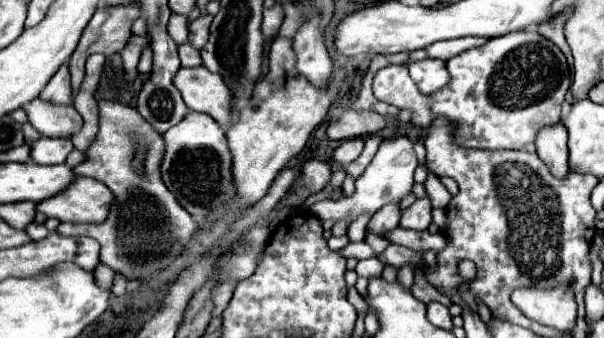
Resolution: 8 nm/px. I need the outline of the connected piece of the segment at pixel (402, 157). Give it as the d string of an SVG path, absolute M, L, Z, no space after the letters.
M396 137L396 139L388 139L382 141L378 153L374 155L372 163L366 167L366 171L356 179L356 191L350 197L342 197L342 199L328 199L328 201L320 201L316 205L312 205L312 213L316 217L320 217L322 221L332 219L334 223L338 221L346 221L348 225L354 223L358 217L368 215L372 217L380 207L388 205L388 203L400 203L406 195L410 195L412 185L414 185L414 169L418 165L416 153L412 149L412 143L406 137Z

